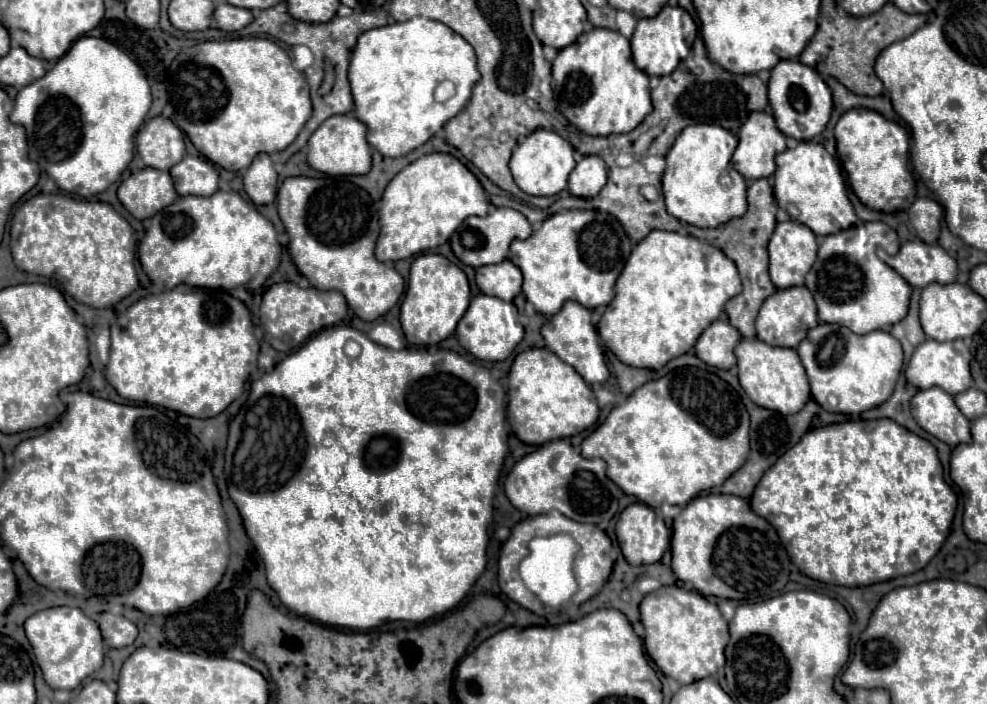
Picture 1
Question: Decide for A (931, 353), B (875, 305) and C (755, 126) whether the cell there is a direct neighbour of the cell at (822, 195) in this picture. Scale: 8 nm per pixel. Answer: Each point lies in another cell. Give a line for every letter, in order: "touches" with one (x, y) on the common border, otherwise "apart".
A: apart
B: touches (840, 231)
C: touches (775, 161)

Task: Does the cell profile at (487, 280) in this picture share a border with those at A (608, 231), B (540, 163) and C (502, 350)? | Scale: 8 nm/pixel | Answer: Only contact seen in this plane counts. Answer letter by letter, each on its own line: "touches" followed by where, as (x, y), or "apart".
A: touches (520, 270)
B: apart
C: touches (496, 297)

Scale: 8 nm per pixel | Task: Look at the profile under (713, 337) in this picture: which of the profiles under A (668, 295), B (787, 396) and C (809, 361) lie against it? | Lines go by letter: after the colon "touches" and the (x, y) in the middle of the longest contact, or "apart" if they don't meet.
A: touches (701, 334)
B: touches (735, 354)
C: apart

